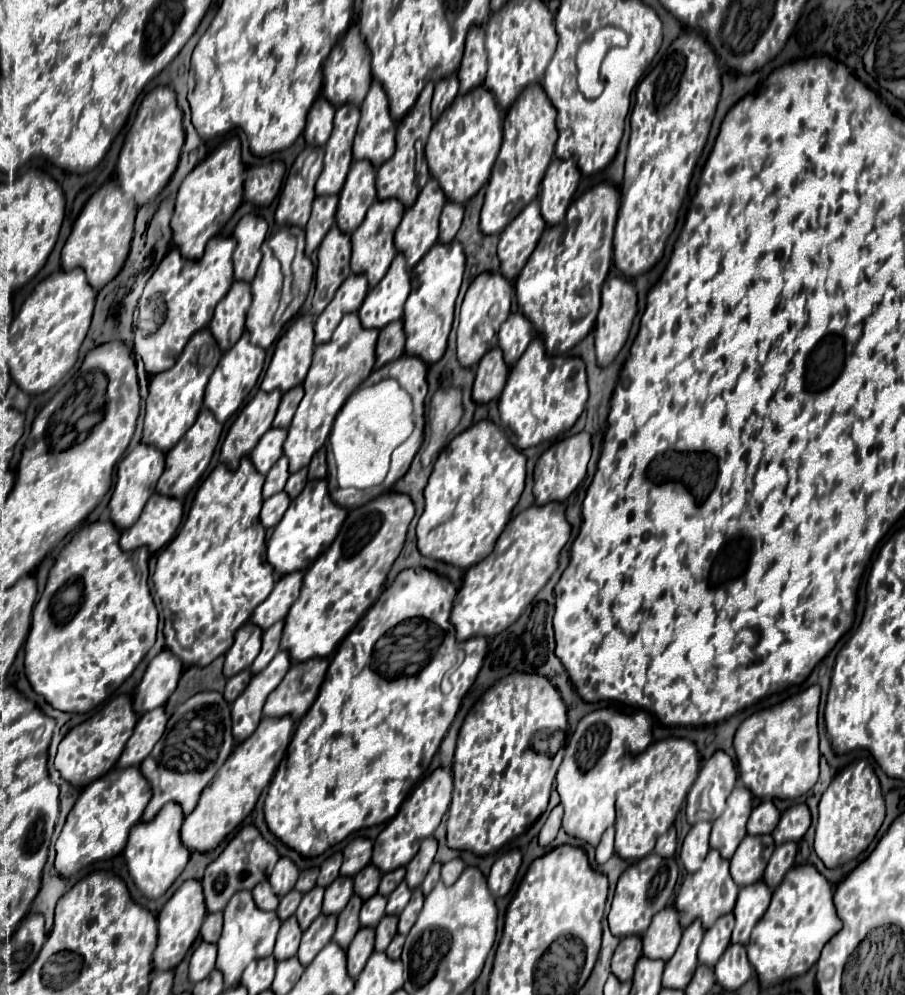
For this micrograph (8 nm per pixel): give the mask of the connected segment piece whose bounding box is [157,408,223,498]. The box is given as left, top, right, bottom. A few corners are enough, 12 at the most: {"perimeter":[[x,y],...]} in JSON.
{"perimeter":[[203,408],[167,452],[157,492],[183,498],[203,476],[223,426]]}

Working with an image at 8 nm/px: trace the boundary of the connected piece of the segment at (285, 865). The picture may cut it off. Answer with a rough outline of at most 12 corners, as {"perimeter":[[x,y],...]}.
{"perimeter":[[279,858],[269,876],[273,892],[283,898],[293,890],[299,868]]}

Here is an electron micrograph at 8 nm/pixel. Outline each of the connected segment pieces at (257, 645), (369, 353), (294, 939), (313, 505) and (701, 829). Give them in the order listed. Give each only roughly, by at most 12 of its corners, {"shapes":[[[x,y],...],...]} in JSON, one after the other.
{"shapes":[[[253,622],[237,630],[225,654],[225,678],[251,666],[263,630]],[[345,314],[317,344],[283,444],[289,472],[371,374],[379,330]],[[291,916],[281,924],[275,952],[277,960],[297,954],[301,928]],[[309,480],[267,542],[281,574],[307,570],[347,510]],[[697,822],[681,846],[687,872],[697,872],[709,852],[711,822]]]}

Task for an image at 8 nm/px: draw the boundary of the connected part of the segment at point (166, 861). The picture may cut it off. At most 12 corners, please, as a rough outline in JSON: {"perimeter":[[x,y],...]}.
{"perimeter":[[169,802],[129,832],[123,850],[135,886],[163,896],[191,852]]}

